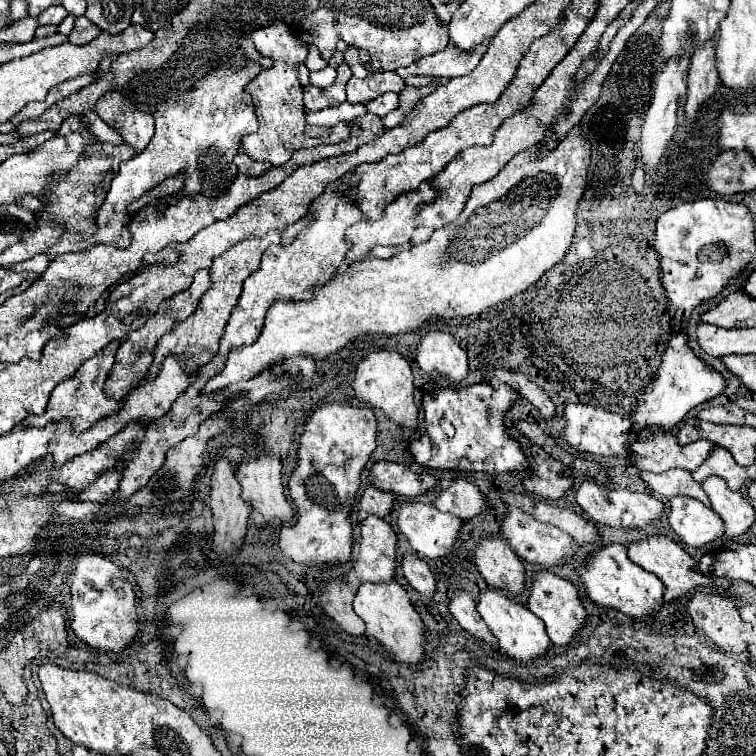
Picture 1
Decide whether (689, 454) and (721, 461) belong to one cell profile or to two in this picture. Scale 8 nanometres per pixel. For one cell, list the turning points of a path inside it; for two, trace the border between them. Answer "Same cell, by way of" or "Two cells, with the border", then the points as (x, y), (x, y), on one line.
Two cells, with the border (691, 472), (694, 472), (696, 469), (698, 469), (698, 467), (708, 458), (710, 451), (714, 449), (715, 446)

